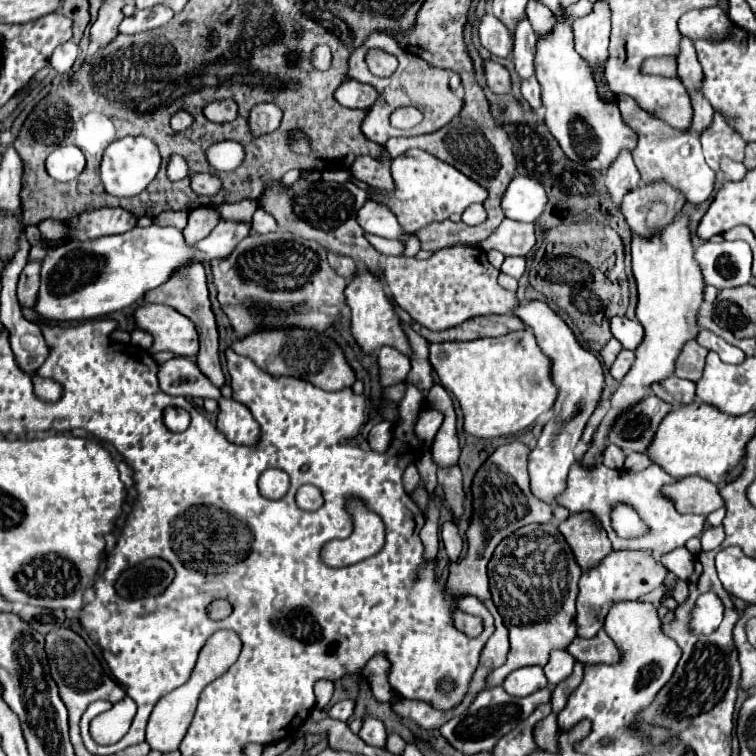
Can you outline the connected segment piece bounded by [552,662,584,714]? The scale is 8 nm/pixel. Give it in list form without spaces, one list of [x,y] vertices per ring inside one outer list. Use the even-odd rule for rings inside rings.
[[[576,662],[572,676],[566,678],[560,686],[554,688],[554,694],[552,694],[552,712],[554,712],[554,714],[558,714],[560,708],[566,706],[568,696],[574,692],[574,688],[580,686],[580,682],[582,682],[582,674],[584,674],[584,668],[582,668],[580,662]]]

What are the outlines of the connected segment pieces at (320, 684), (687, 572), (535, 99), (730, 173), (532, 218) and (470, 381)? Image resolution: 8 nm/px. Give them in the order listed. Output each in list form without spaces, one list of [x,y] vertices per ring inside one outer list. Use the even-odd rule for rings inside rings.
[[[319,680],[314,685],[314,693],[316,697],[315,708],[323,710],[329,703],[334,692],[334,683],[329,680]]]
[[[680,547],[664,554],[661,563],[679,579],[687,581],[694,572],[695,557],[685,547]]]
[[[534,76],[528,78],[528,80],[522,80],[522,96],[530,102],[530,106],[534,110],[538,110],[542,106],[542,102],[540,102],[540,84]]]
[[[722,156],[722,160],[720,160],[720,170],[724,172],[724,176],[726,176],[728,180],[740,180],[740,178],[744,178],[744,174],[746,174],[746,166],[744,166],[742,162],[734,162],[734,160],[728,158],[728,156]]]
[[[516,174],[502,198],[502,210],[506,218],[520,222],[536,222],[538,216],[544,212],[546,202],[548,194],[536,178]]]
[[[528,328],[498,338],[430,344],[430,364],[438,372],[442,386],[458,398],[464,412],[464,430],[478,438],[522,432],[540,414],[548,412],[558,398],[558,388],[550,376],[552,362]]]

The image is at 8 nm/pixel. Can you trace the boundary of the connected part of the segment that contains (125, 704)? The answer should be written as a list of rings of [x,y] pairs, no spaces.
[[[126,696],[120,704],[114,704],[108,712],[102,712],[91,721],[91,737],[98,744],[118,742],[124,736],[124,728],[130,728],[132,724],[132,712],[136,712],[136,704]]]

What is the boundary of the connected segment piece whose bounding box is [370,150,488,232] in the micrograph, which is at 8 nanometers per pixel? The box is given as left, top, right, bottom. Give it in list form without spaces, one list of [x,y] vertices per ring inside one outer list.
[[[408,150],[406,154],[392,160],[392,176],[396,182],[396,190],[392,194],[382,192],[384,196],[370,196],[376,202],[384,202],[404,226],[404,230],[422,230],[424,226],[446,220],[452,214],[462,214],[472,202],[484,202],[488,198],[488,190],[464,176],[452,164],[424,152],[424,150]]]

